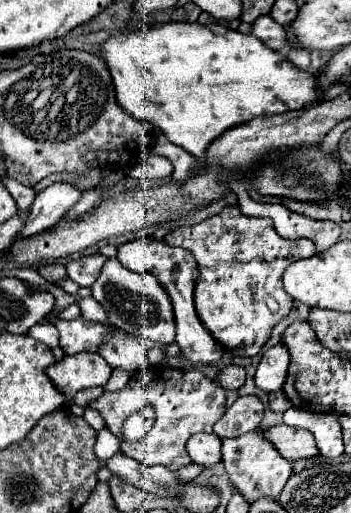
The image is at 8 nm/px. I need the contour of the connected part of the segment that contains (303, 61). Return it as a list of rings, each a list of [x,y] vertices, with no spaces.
[[[299,47],[291,49],[289,55],[287,55],[287,59],[289,59],[293,65],[297,65],[299,69],[309,69],[309,63],[311,63],[311,55],[309,55],[307,51],[299,49]]]

